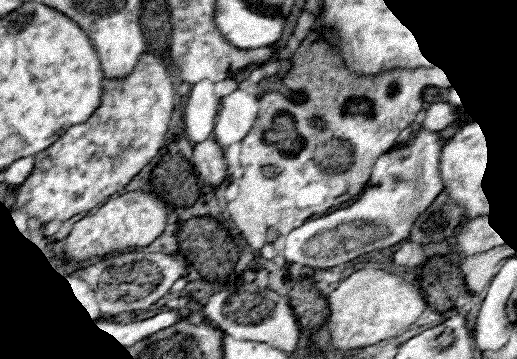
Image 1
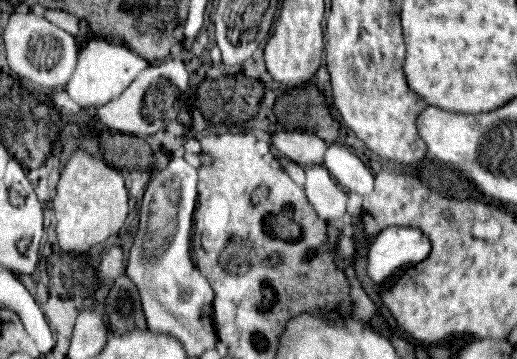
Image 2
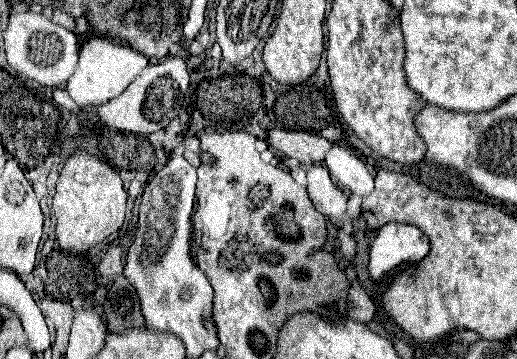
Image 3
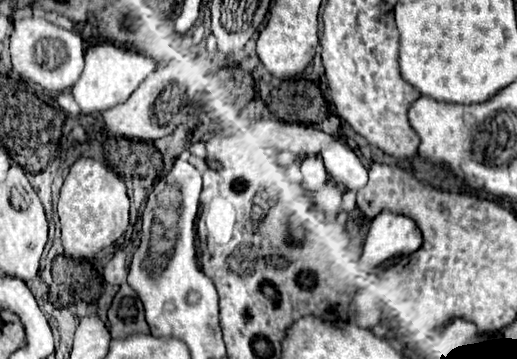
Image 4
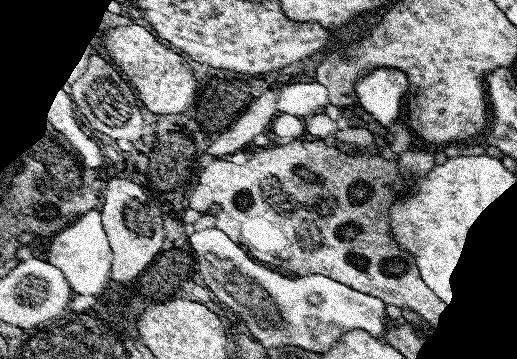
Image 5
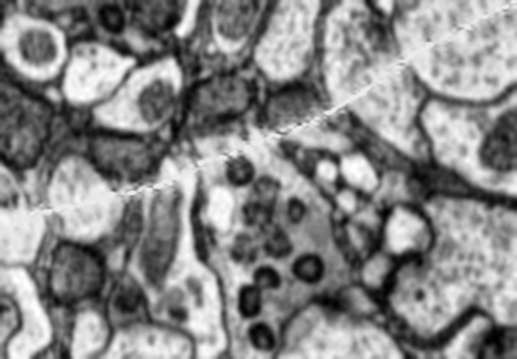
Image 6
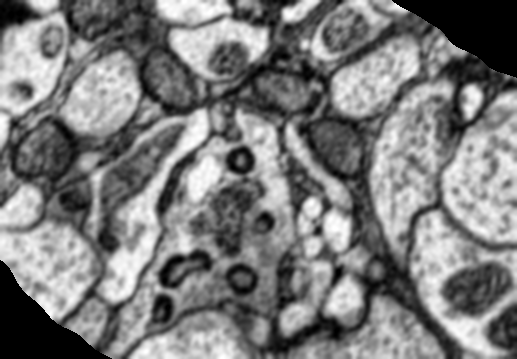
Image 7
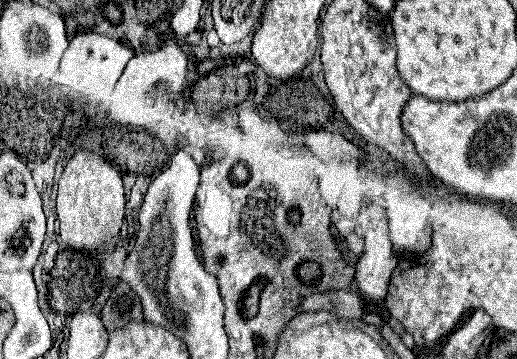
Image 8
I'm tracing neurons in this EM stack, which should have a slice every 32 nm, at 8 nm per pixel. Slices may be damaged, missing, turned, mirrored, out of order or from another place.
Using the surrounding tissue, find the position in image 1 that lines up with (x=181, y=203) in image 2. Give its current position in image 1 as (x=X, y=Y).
(x=321, y=232)

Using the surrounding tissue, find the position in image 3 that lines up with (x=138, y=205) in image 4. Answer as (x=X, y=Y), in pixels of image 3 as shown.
(x=133, y=198)

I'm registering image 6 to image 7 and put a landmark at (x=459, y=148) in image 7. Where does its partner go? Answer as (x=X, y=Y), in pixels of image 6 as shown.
(x=398, y=44)

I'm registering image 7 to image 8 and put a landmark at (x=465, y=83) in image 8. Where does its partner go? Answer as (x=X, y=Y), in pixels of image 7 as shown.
(x=488, y=224)

